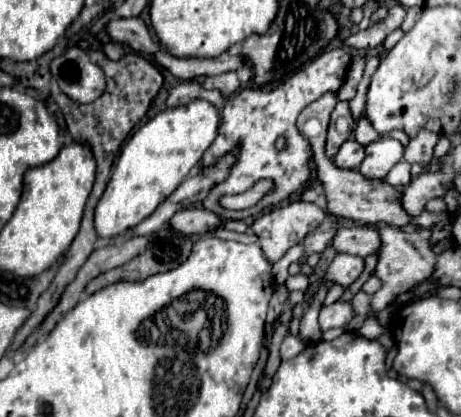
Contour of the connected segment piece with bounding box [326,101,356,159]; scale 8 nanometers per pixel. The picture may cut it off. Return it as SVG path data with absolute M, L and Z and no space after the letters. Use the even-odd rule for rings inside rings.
M338 101L336 109L332 111L330 125L328 125L328 139L326 139L328 159L332 159L336 155L336 151L340 149L340 145L350 137L350 133L354 131L354 123L356 121L350 115L348 101Z

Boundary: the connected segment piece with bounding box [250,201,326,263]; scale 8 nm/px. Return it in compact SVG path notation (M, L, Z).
M290 201L290 203L284 203L280 207L274 207L272 211L260 215L252 225L250 229L254 231L254 235L258 237L258 243L266 255L266 259L270 263L276 263L292 245L300 243L312 229L316 229L322 219L326 217L324 209L320 209L316 203L306 203L306 201Z

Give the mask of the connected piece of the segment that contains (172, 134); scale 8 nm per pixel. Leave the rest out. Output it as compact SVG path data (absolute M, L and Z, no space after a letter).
M196 99L196 101L190 101L188 105L182 105L182 107L167 108L158 113L156 117L152 117L144 127L140 127L128 139L128 143L122 147L120 157L114 167L114 173L112 173L112 177L110 177L110 181L96 205L94 223L96 223L98 235L104 239L112 239L112 237L128 231L136 223L144 221L184 181L184 177L190 173L190 169L200 163L204 151L216 139L218 123L220 123L218 109L208 101Z

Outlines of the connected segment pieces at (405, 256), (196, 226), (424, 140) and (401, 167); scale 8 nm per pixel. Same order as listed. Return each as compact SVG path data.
M382 227L378 233L380 233L380 249L376 251L378 263L376 263L374 275L382 281L382 287L372 297L374 313L384 311L398 293L408 291L414 285L418 285L420 281L428 279L436 263L436 255L430 247L430 235L408 235L400 227Z
M192 207L176 211L174 217L170 219L170 225L184 235L204 235L206 231L218 229L222 225L222 219L208 209Z
M420 129L416 137L410 139L410 143L404 147L404 159L408 163L420 163L430 165L434 159L434 147L438 143L440 135L428 129Z
M404 161L396 163L396 165L392 167L392 171L388 173L386 181L388 181L392 187L398 187L398 189L400 189L400 187L406 187L406 185L410 183L410 165L404 163Z

